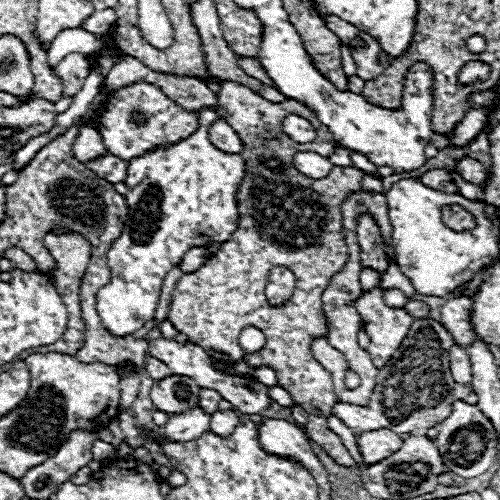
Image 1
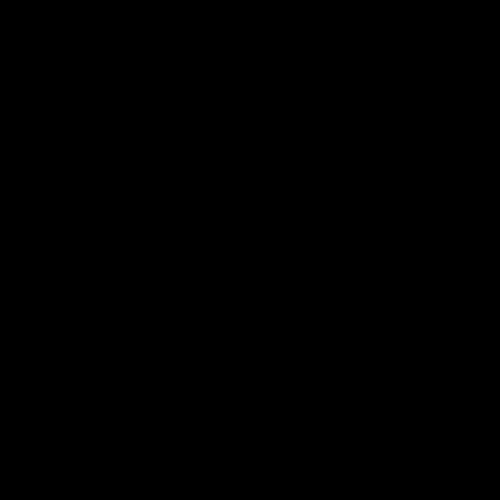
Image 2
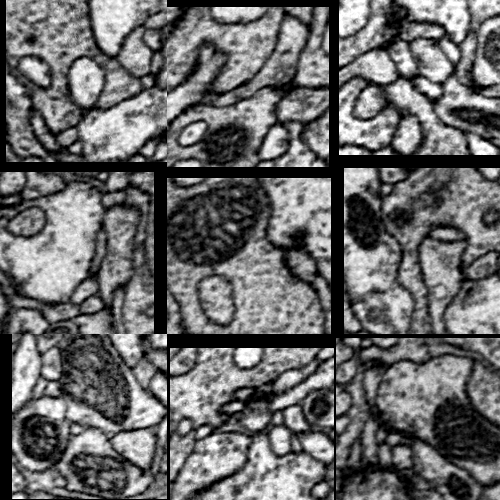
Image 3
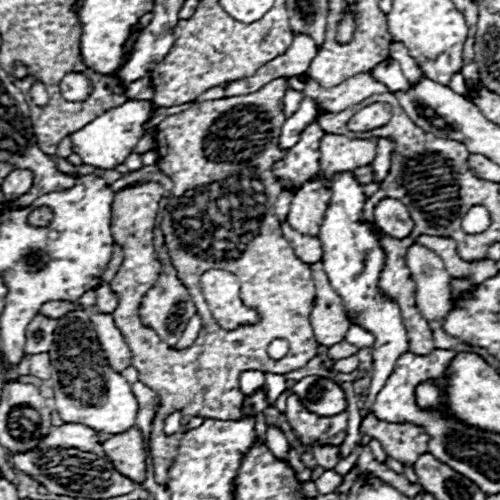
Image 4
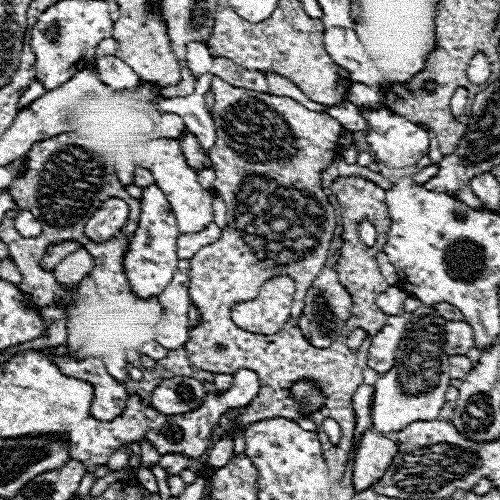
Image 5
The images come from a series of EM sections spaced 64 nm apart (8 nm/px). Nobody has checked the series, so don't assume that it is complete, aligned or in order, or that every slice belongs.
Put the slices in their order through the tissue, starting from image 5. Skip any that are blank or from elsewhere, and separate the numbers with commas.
5, 4, 3, 1

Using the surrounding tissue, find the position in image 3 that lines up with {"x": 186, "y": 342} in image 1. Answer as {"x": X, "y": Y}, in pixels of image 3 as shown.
{"x": 316, "y": 356}

